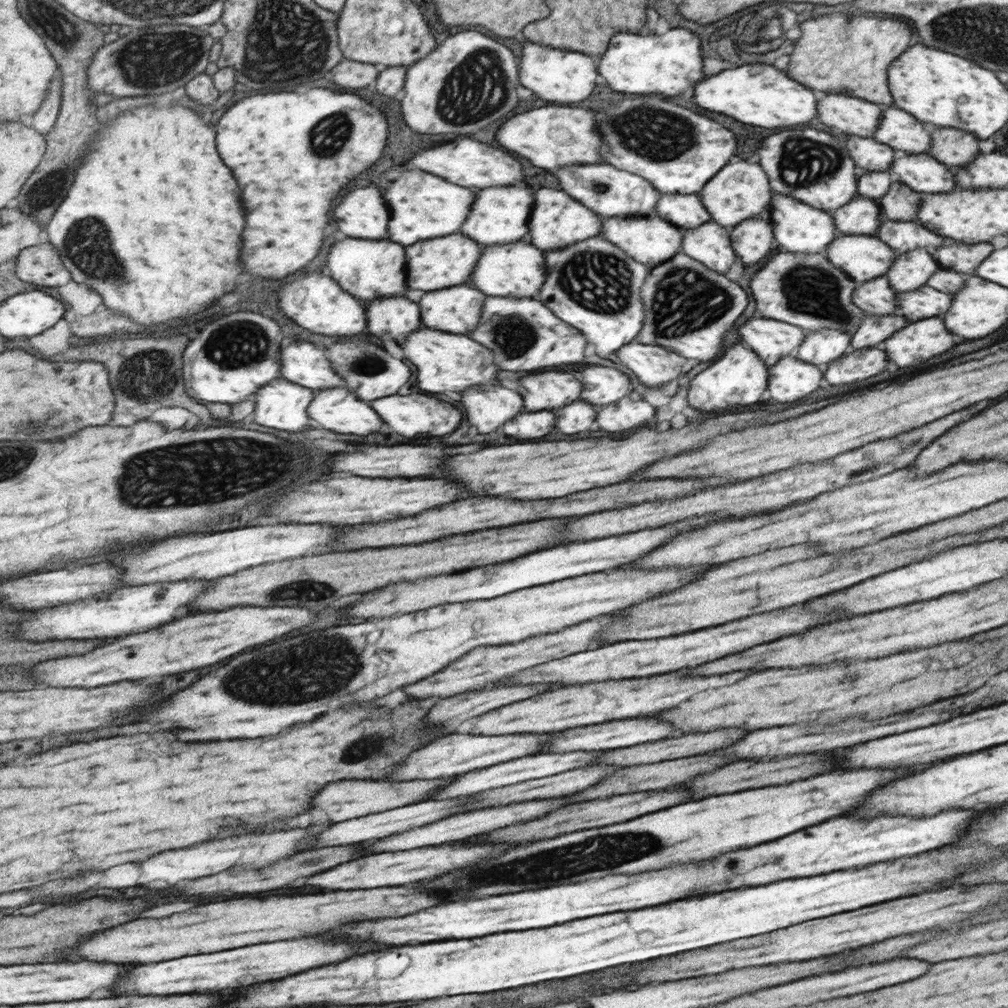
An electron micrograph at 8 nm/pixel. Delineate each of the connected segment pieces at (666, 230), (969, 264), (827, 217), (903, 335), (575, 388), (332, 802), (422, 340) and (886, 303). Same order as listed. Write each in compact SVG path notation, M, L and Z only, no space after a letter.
M657 214L651 216L638 216L629 218L620 218L613 216L612 218L603 217L603 226L606 232L602 232L604 238L610 238L610 242L618 244L622 250L626 250L626 254L630 254L632 258L638 258L638 262L642 264L660 264L671 260L680 250L682 242L682 232L676 228L670 221L660 218Z
M945 238L944 244L934 248L931 253L936 257L941 268L958 268L962 273L972 276L993 252L994 247L991 242L968 244Z
M774 192L772 211L768 215L768 220L773 222L777 241L786 252L826 255L826 250L830 248L831 242L838 235L838 226L831 212L820 210L805 202L798 202L790 196L776 194L776 192Z
M940 317L925 318L918 322L908 321L905 328L897 330L893 336L888 340L890 346L884 346L882 350L886 350L888 360L900 368L932 360L960 342L946 330Z
M564 372L534 374L520 380L520 394L526 394L526 410L556 410L580 398L582 384Z
M342 780L320 792L314 800L316 808L326 810L334 822L344 822L344 820L354 820L358 816L366 814L376 814L400 806L414 804L422 798L426 798L432 790L438 786L444 786L446 780L422 780L422 782L374 782L374 780Z
M415 330L408 340L402 342L402 350L408 354L408 360L418 366L418 386L426 392L464 392L478 384L496 384L498 363L493 351L468 335L450 334L441 330Z
M887 276L858 284L853 293L853 302L867 314L898 313L897 294Z

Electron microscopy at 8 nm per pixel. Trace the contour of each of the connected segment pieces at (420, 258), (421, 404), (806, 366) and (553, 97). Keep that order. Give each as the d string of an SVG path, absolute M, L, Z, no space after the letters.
M461 232L446 236L446 238L434 238L434 242L420 242L418 246L408 246L408 286L412 290L442 290L458 284L470 283L470 274L474 270L484 246L480 248L474 239L468 238Z
M424 394L382 398L382 400L374 402L374 410L378 410L378 414L382 414L382 418L386 418L386 424L392 428L392 432L406 436L406 438L414 438L418 434L444 436L444 434L454 432L462 420L462 414L452 404L432 398L432 396L424 396Z
M793 355L786 356L774 366L770 366L770 398L776 402L798 402L812 392L820 392L819 380L823 377L823 367L798 360Z
M530 43L524 46L522 51L522 86L528 92L534 92L542 100L548 102L558 102L558 104L574 104L586 100L594 86L596 86L596 64L590 56L580 54L580 52L564 52L564 50L554 50L538 43Z

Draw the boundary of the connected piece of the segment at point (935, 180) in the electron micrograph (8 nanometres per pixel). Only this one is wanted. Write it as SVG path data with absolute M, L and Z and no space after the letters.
M898 152L891 168L894 174L898 174L900 181L918 192L938 194L959 188L953 170L926 152Z

